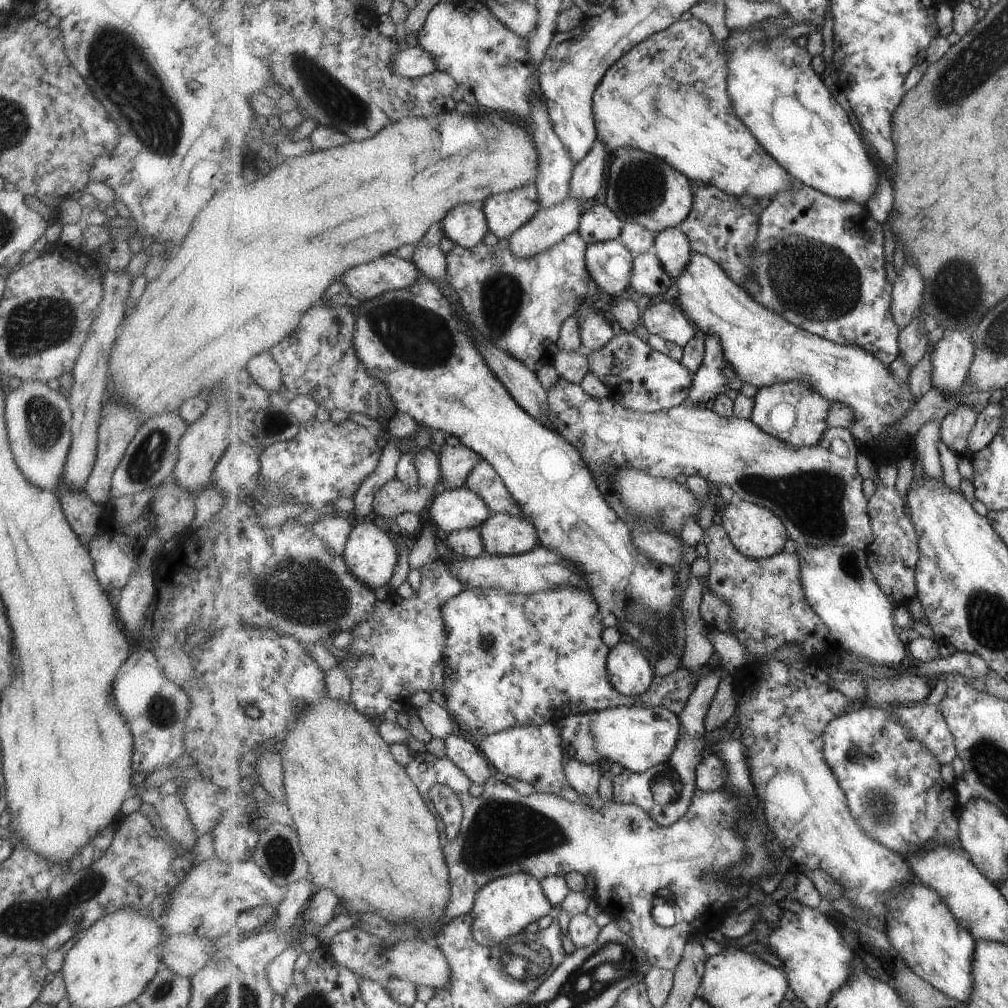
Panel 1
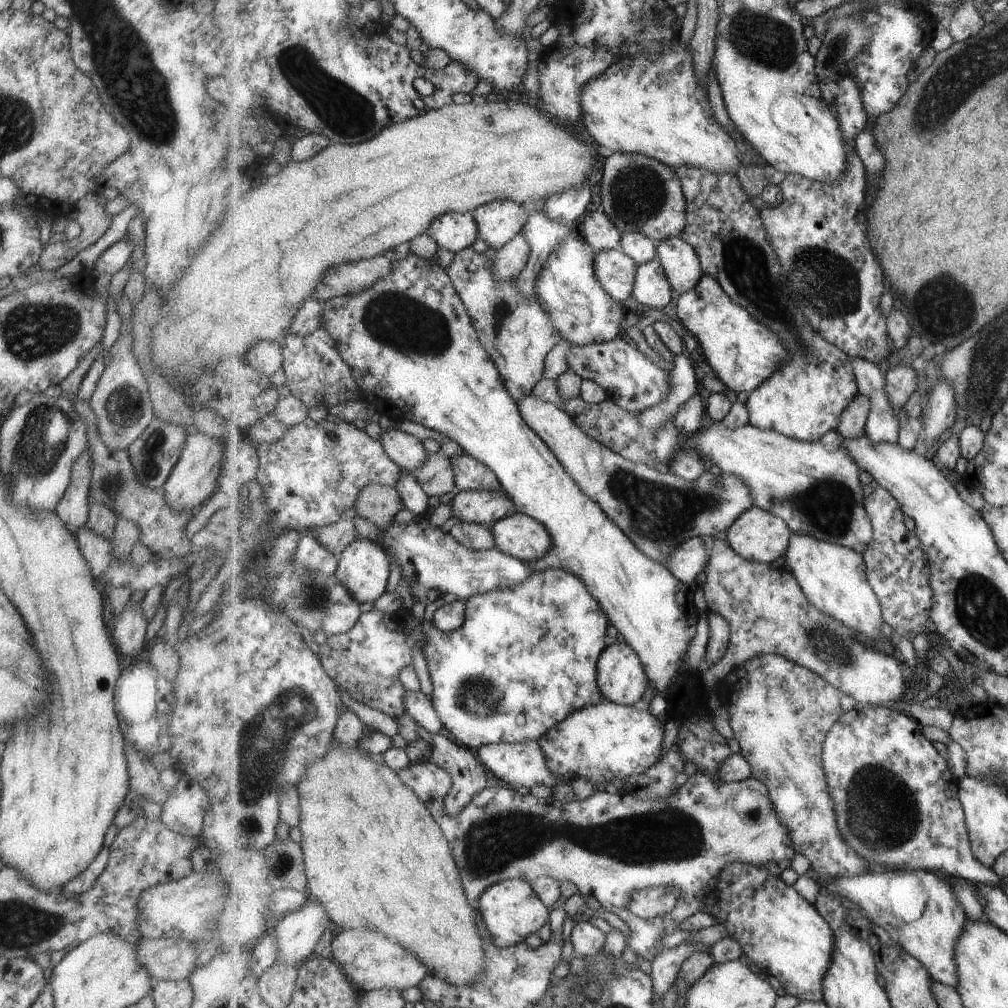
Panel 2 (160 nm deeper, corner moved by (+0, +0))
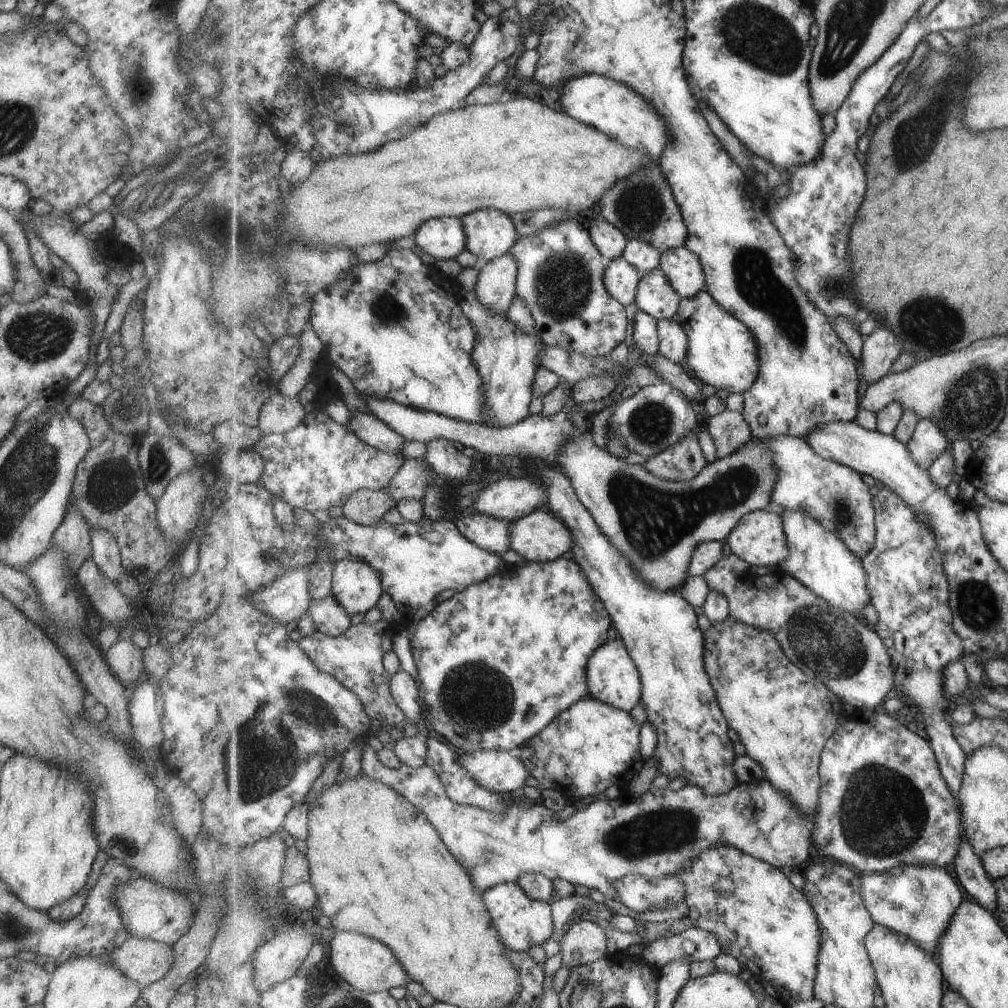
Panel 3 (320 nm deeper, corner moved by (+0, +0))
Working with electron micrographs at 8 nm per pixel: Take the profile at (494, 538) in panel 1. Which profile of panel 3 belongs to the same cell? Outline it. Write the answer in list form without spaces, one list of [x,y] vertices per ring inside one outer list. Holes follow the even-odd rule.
[[[545,508],[510,524],[511,547],[525,561],[548,562],[569,554],[573,534],[564,522]]]

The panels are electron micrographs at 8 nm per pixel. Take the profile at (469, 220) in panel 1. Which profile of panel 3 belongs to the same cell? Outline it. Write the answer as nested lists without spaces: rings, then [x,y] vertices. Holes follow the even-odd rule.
[[[436,217],[425,222],[416,233],[416,245],[435,260],[457,259],[467,248],[463,217]]]

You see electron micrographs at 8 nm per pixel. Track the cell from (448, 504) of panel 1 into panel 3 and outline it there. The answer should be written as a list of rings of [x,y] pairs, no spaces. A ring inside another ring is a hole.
[[[501,478],[486,485],[473,500],[468,512],[485,514],[507,520],[520,520],[537,510],[544,509],[547,494],[533,478]]]

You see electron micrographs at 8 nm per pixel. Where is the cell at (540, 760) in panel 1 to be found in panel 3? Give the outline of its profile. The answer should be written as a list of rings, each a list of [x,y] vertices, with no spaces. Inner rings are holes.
[[[481,750],[464,754],[461,764],[479,786],[496,794],[519,794],[532,777],[531,768],[512,751]]]

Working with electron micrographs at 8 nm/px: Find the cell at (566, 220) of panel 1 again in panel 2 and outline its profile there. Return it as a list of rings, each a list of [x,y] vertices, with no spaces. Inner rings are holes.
[[[523,232],[517,234],[513,241],[505,244],[496,252],[495,278],[497,280],[515,280],[526,270],[532,256],[531,242],[523,236]]]

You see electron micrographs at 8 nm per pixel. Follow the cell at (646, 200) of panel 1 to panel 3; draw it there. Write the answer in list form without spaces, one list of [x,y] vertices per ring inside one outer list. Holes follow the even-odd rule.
[[[659,162],[635,170],[625,180],[619,180],[598,202],[603,217],[621,230],[628,239],[651,242],[663,254],[667,250],[686,246],[689,232],[680,205]]]

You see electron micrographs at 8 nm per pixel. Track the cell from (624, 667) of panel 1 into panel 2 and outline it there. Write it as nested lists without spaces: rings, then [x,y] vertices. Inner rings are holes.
[[[621,638],[601,654],[598,670],[601,692],[621,705],[639,704],[651,684],[641,656]]]

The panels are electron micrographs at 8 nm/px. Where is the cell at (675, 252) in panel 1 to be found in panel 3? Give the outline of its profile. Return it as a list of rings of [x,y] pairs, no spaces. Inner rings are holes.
[[[686,246],[663,253],[660,269],[682,298],[692,298],[705,289],[706,273],[701,258]]]

